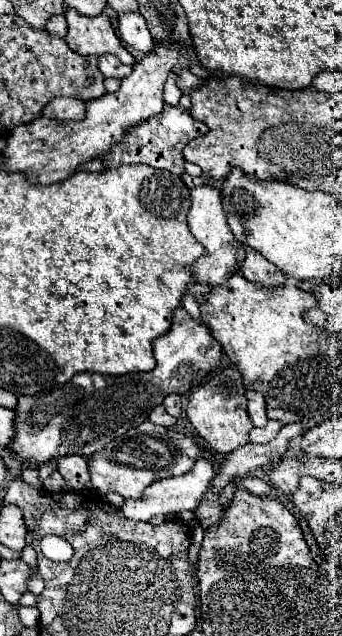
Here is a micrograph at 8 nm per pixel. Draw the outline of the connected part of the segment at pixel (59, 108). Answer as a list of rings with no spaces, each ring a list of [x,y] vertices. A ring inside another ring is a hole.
[[[57,97],[43,109],[43,115],[57,121],[81,121],[85,119],[85,101],[77,97]]]

